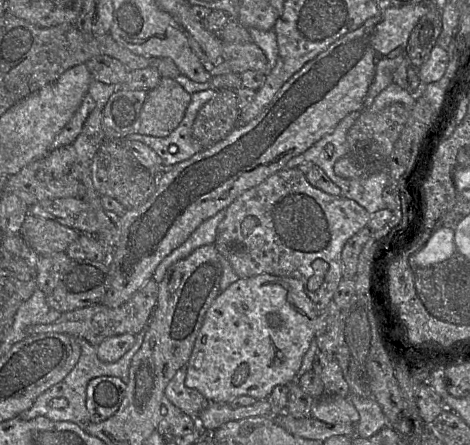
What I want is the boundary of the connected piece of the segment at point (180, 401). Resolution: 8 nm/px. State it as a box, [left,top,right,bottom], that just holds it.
[165,364,210,420]

